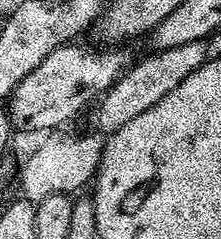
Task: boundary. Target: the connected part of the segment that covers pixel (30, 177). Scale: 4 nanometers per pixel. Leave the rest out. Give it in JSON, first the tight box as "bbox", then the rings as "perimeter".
{"bbox":[20,131,105,203],"perimeter":[[[60,131],[49,132],[47,136],[45,136],[48,138],[46,138],[45,141],[42,142],[41,145],[38,146],[37,149],[34,150],[33,153],[30,154],[28,158],[25,159],[24,166],[22,166],[20,169],[20,181],[22,184],[24,184],[23,196],[27,198],[27,200],[35,203],[41,201],[42,199],[47,199],[49,195],[58,195],[59,193],[66,193],[69,195],[75,194],[77,191],[80,191],[80,190],[75,191],[75,189],[82,188],[84,184],[85,188],[85,186],[87,186],[89,182],[91,182],[93,178],[95,178],[96,172],[98,171],[98,167],[100,166],[100,160],[102,159],[102,151],[104,150],[104,143],[105,143],[105,138],[101,136],[99,132],[96,131],[91,131],[91,132],[92,133],[86,134],[85,137],[63,137],[62,135],[63,132]]]}

